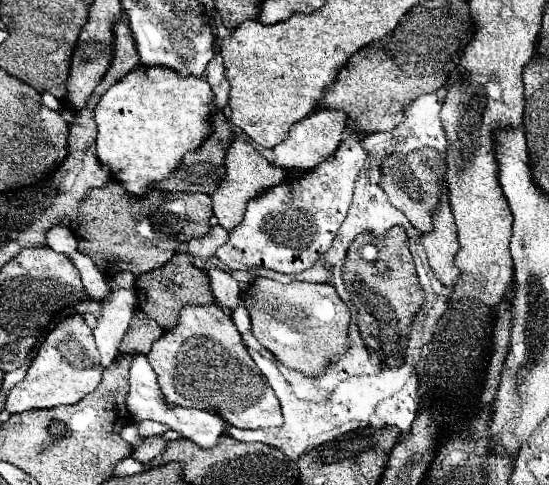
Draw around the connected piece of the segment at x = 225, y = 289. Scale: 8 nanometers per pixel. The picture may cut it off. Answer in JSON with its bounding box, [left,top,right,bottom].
[206,267,240,310]

